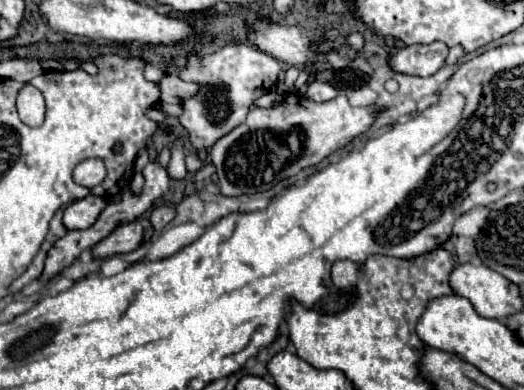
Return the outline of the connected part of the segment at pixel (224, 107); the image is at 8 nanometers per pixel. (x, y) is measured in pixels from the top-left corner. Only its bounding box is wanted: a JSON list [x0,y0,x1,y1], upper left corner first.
[178,44,282,150]

